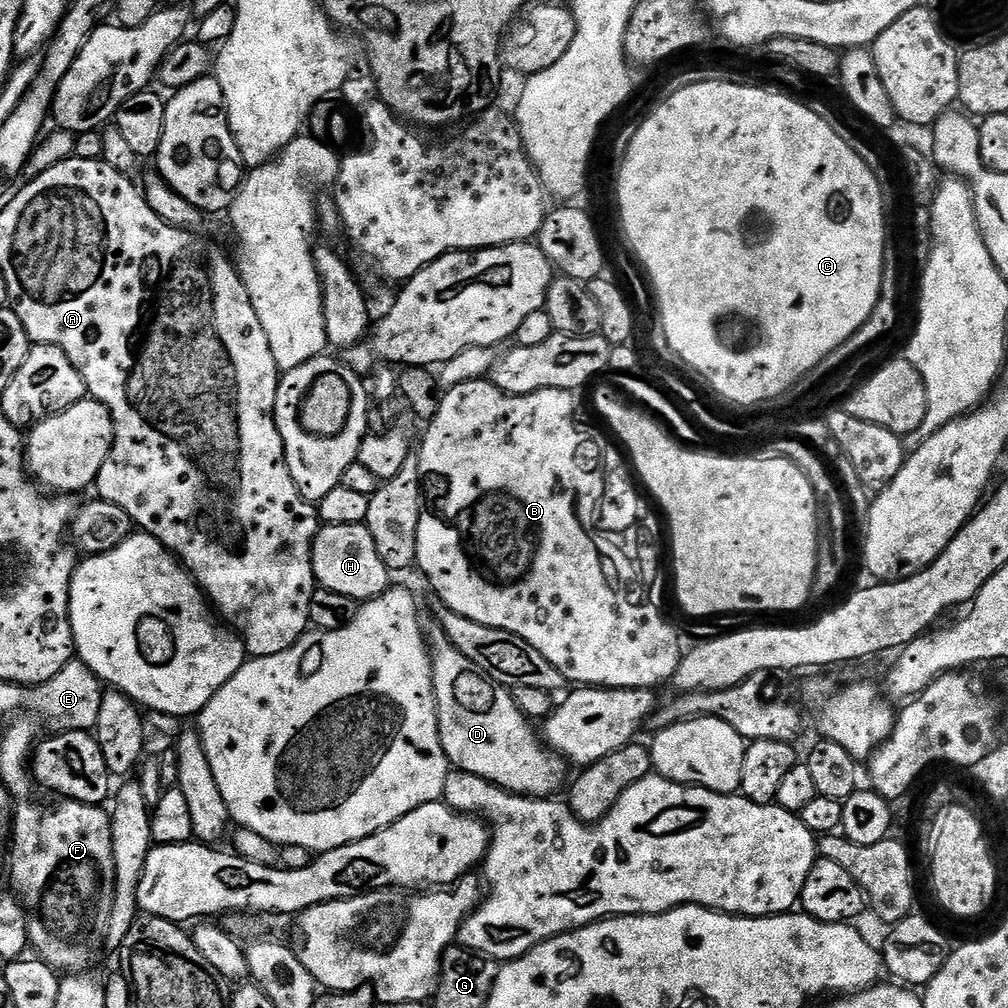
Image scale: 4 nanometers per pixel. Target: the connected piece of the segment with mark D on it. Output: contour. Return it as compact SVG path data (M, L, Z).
M439 626L426 632L432 653L432 685L442 750L453 769L486 778L518 796L552 798L564 784L565 761L557 756L534 729L533 721L518 710L511 691L484 675L459 652Z

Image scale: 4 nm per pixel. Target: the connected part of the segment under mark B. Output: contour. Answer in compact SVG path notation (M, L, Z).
M488 378L462 382L440 396L438 410L434 418L427 421L424 441L418 445L424 507L418 518L416 564L424 571L429 586L436 591L435 599L439 603L454 610L454 614L462 614L462 618L470 618L470 622L482 622L482 626L494 626L498 630L518 634L518 638L530 642L530 646L534 646L534 650L538 650L538 654L542 654L542 658L546 658L546 662L550 662L554 670L562 673L569 685L656 690L659 689L659 684L664 684L667 680L669 683L675 677L682 659L680 636L668 625L668 620L660 609L660 603L664 600L664 584L660 581L662 524L661 521L660 524L656 521L657 513L651 512L647 499L642 502L636 500L636 516L626 528L610 530L602 524L604 498L612 476L622 478L622 482L634 480L621 449L598 429L576 421L576 416L572 413L572 407L576 404L574 397L566 390L538 390L534 394L515 396L498 390L496 383Z

